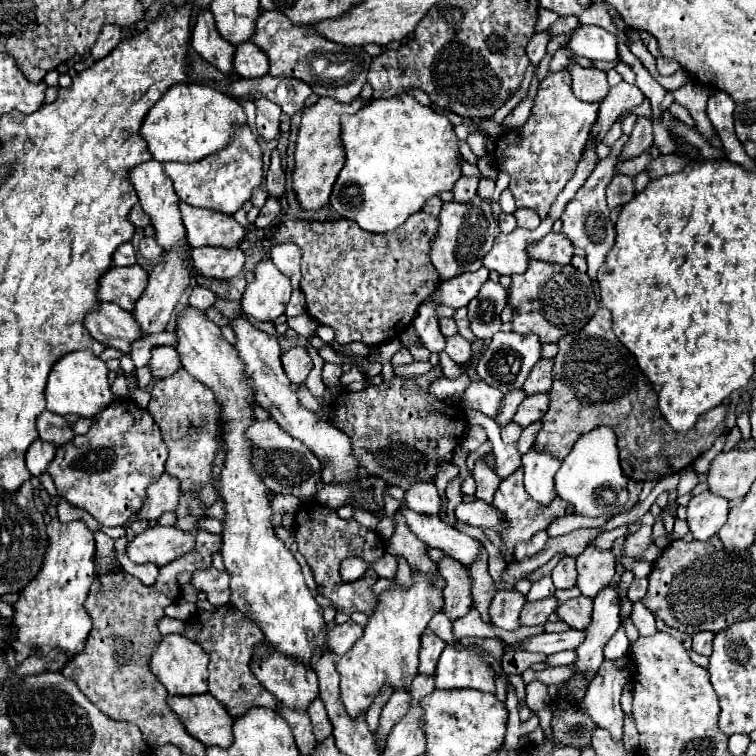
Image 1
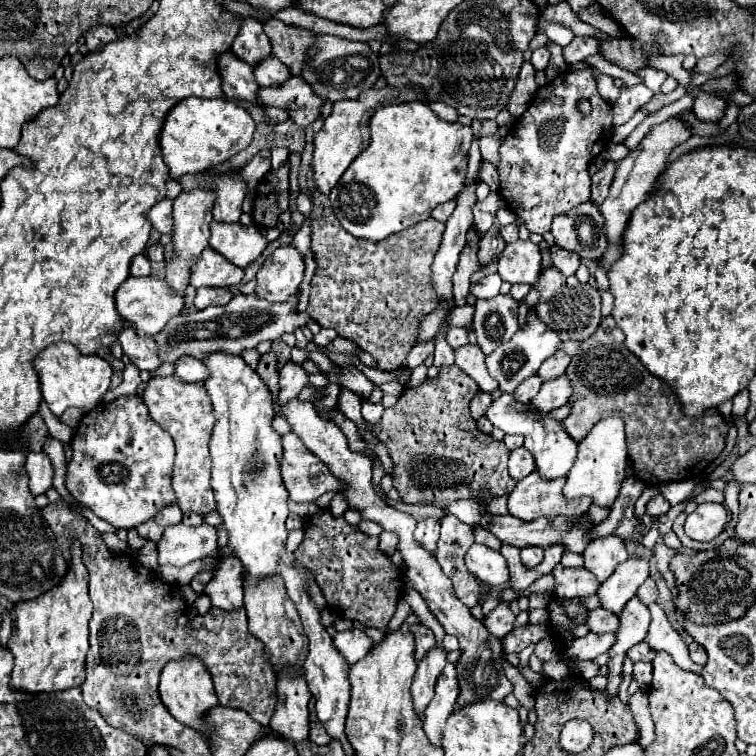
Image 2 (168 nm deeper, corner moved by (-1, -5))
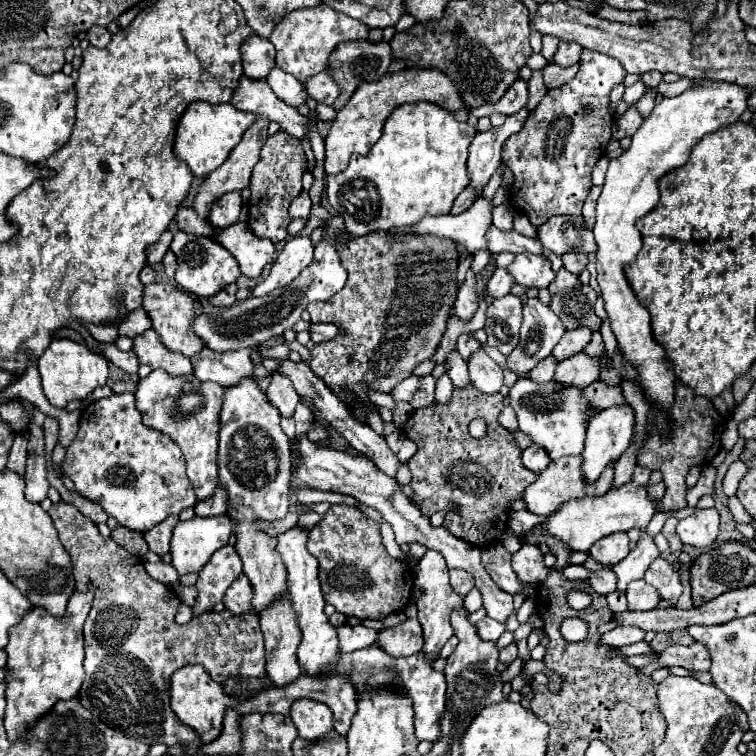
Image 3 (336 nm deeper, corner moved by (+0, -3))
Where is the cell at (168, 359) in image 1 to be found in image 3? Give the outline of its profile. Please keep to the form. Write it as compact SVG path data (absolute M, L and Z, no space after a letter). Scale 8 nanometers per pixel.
M202 349L190 357L196 379L214 381L222 387L236 385L242 377L252 377L252 349L238 349L236 353L210 353Z

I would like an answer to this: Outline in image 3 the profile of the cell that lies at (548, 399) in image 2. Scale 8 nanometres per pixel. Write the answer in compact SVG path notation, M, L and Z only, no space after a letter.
M576 353L568 357L568 361L560 361L554 373L554 381L560 381L560 385L576 385L576 389L588 387L596 381L600 373L598 361L594 357L588 357L584 353Z

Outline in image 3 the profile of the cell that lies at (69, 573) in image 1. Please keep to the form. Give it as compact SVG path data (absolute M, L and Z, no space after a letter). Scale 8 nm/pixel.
M92 587L90 591L74 591L68 599L66 613L54 617L48 611L34 607L30 609L18 625L10 629L10 641L6 645L8 653L8 673L6 673L6 715L4 727L10 739L18 739L24 731L52 705L60 699L72 699L78 695L84 679L84 639L82 625L92 607Z

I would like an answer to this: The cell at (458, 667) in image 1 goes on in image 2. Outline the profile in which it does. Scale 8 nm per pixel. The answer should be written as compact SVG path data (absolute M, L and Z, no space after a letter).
M447 663L443 673L437 679L435 697L431 699L431 703L427 705L423 713L423 729L433 747L441 747L445 721L455 707L457 695L459 695L459 685L457 685L457 675L455 675L455 665Z

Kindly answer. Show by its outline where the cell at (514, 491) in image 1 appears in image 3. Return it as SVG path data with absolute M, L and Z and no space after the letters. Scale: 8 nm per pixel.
M562 457L558 461L552 461L548 465L548 469L544 469L536 481L532 485L526 487L524 491L524 503L526 503L526 509L536 513L536 515L548 515L548 513L554 513L562 503L570 501L570 499L582 499L582 497L594 497L594 495L604 495L610 485L612 485L612 475L614 475L614 469L612 465L600 475L600 479L592 485L588 485L584 479L582 479L582 471L580 471L580 463L582 463L582 457Z

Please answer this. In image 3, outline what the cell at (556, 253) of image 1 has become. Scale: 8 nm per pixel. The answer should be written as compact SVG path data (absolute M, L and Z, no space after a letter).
M564 253L562 255L562 263L564 267L574 273L574 275L580 275L580 271L586 267L588 263L588 257L584 253Z

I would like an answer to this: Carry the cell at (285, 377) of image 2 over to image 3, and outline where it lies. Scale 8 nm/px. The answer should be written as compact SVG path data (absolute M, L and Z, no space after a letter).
M278 371L272 373L272 381L270 381L270 387L266 389L266 395L268 395L268 401L274 407L278 407L282 417L292 417L296 403L300 401L298 393L292 387L292 381Z

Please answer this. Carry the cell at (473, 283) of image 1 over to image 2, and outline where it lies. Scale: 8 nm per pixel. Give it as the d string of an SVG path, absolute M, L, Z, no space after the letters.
M491 273L487 277L483 277L483 283L477 283L471 287L471 293L477 297L477 299L491 299L495 295L499 295L499 287L501 287L501 277L499 273Z

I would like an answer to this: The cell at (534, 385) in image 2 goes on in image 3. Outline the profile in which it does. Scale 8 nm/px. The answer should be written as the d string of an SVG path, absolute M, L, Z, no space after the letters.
M548 355L544 361L540 361L530 373L528 373L528 379L530 381L540 381L540 383L544 383L544 381L550 381L552 377L554 377L554 369L556 369L556 359L552 357L552 355Z

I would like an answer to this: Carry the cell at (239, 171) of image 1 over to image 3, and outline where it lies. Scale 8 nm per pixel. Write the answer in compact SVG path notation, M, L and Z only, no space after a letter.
M230 191L230 193L222 195L214 205L211 205L208 221L210 221L216 229L228 227L228 225L232 225L232 223L238 221L240 207L242 207L240 191Z

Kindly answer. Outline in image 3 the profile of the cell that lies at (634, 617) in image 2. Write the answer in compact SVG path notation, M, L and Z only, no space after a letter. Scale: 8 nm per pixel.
M642 579L632 581L628 585L626 597L628 597L628 609L630 611L650 611L657 607L658 601L660 601L660 595L656 593L656 589L652 589Z

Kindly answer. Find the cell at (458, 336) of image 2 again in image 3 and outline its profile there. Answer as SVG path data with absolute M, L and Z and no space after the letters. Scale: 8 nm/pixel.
M460 335L458 341L456 341L456 351L458 351L464 359L468 359L470 353L476 351L478 347L480 347L480 343L478 343L472 335Z

